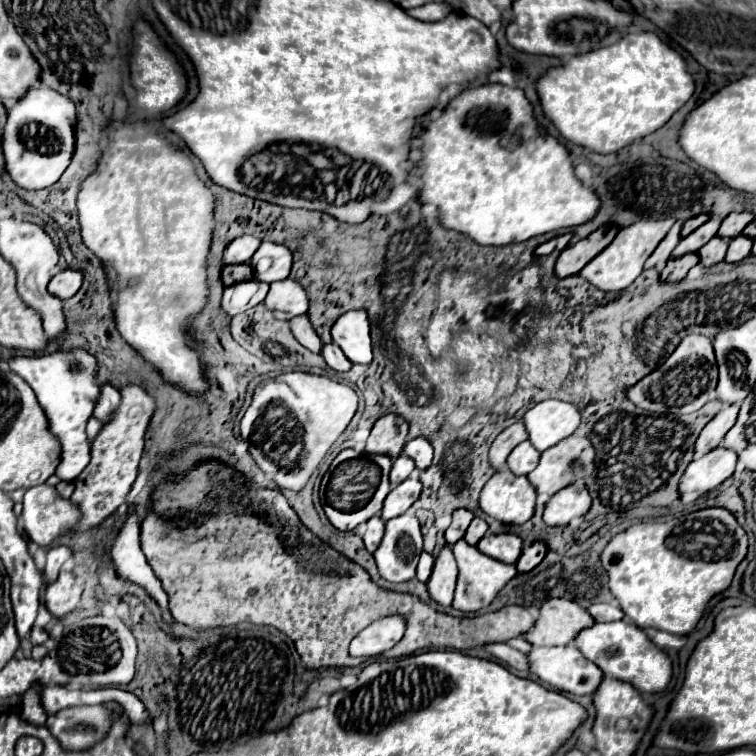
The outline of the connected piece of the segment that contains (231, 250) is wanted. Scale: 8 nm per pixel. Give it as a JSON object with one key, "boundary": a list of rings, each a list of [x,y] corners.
{"boundary":[[[242,235],[238,239],[234,239],[232,243],[226,245],[222,261],[224,265],[238,265],[238,263],[248,263],[250,257],[256,253],[256,249],[260,247],[260,241],[252,235]]]}

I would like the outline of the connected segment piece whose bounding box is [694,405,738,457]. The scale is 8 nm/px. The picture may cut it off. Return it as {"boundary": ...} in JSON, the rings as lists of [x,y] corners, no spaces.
{"boundary":[[[726,405],[722,411],[718,411],[716,417],[712,417],[702,429],[702,433],[700,433],[698,441],[696,441],[694,457],[702,457],[704,453],[708,453],[716,445],[720,445],[724,435],[736,423],[736,417],[738,417],[738,405]]]}

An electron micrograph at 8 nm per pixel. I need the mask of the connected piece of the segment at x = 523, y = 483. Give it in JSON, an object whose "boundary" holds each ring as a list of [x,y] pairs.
{"boundary":[[[510,469],[494,473],[480,493],[480,507],[490,517],[520,525],[534,513],[536,491],[528,477],[518,477]]]}

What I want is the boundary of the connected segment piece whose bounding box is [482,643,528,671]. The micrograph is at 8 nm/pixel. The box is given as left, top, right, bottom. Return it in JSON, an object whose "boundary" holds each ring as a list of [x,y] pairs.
{"boundary":[[[488,643],[488,645],[482,645],[482,649],[484,649],[490,657],[498,659],[500,663],[504,663],[504,665],[508,665],[508,667],[512,667],[512,669],[526,671],[526,667],[528,667],[526,655],[520,653],[520,651],[516,651],[516,649],[512,649],[512,647],[508,647],[506,643]]]}

